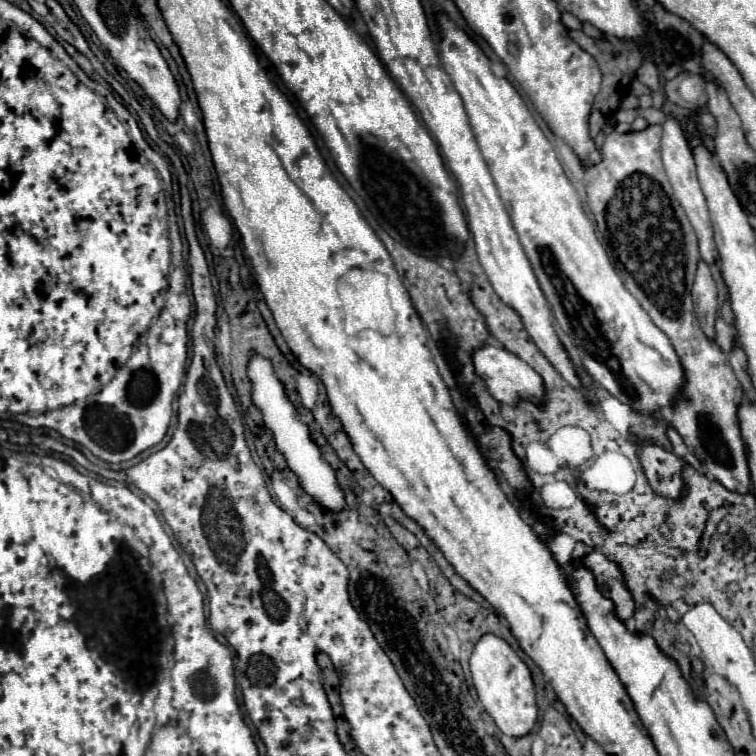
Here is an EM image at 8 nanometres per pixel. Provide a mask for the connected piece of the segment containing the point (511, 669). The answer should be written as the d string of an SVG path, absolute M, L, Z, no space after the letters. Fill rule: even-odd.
M486 634L474 646L470 658L470 672L472 672L472 682L478 692L478 698L484 710L496 722L496 726L506 736L526 736L536 724L538 708L534 700L532 676L528 666L522 662L522 658L508 646L508 642L504 642L494 634Z

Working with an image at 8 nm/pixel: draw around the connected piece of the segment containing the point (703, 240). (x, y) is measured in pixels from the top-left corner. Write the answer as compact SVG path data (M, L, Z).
M670 118L664 122L664 136L662 136L662 162L668 174L668 180L674 188L674 196L678 198L678 202L682 204L688 220L692 222L696 236L698 236L698 244L700 244L700 258L706 264L714 264L718 260L718 250L712 238L712 224L710 224L710 216L708 216L708 208L706 208L706 198L698 186L698 178L696 178L696 170L694 170L694 158L692 152L688 148L688 140L684 136L684 130L680 126L680 122L676 118Z

